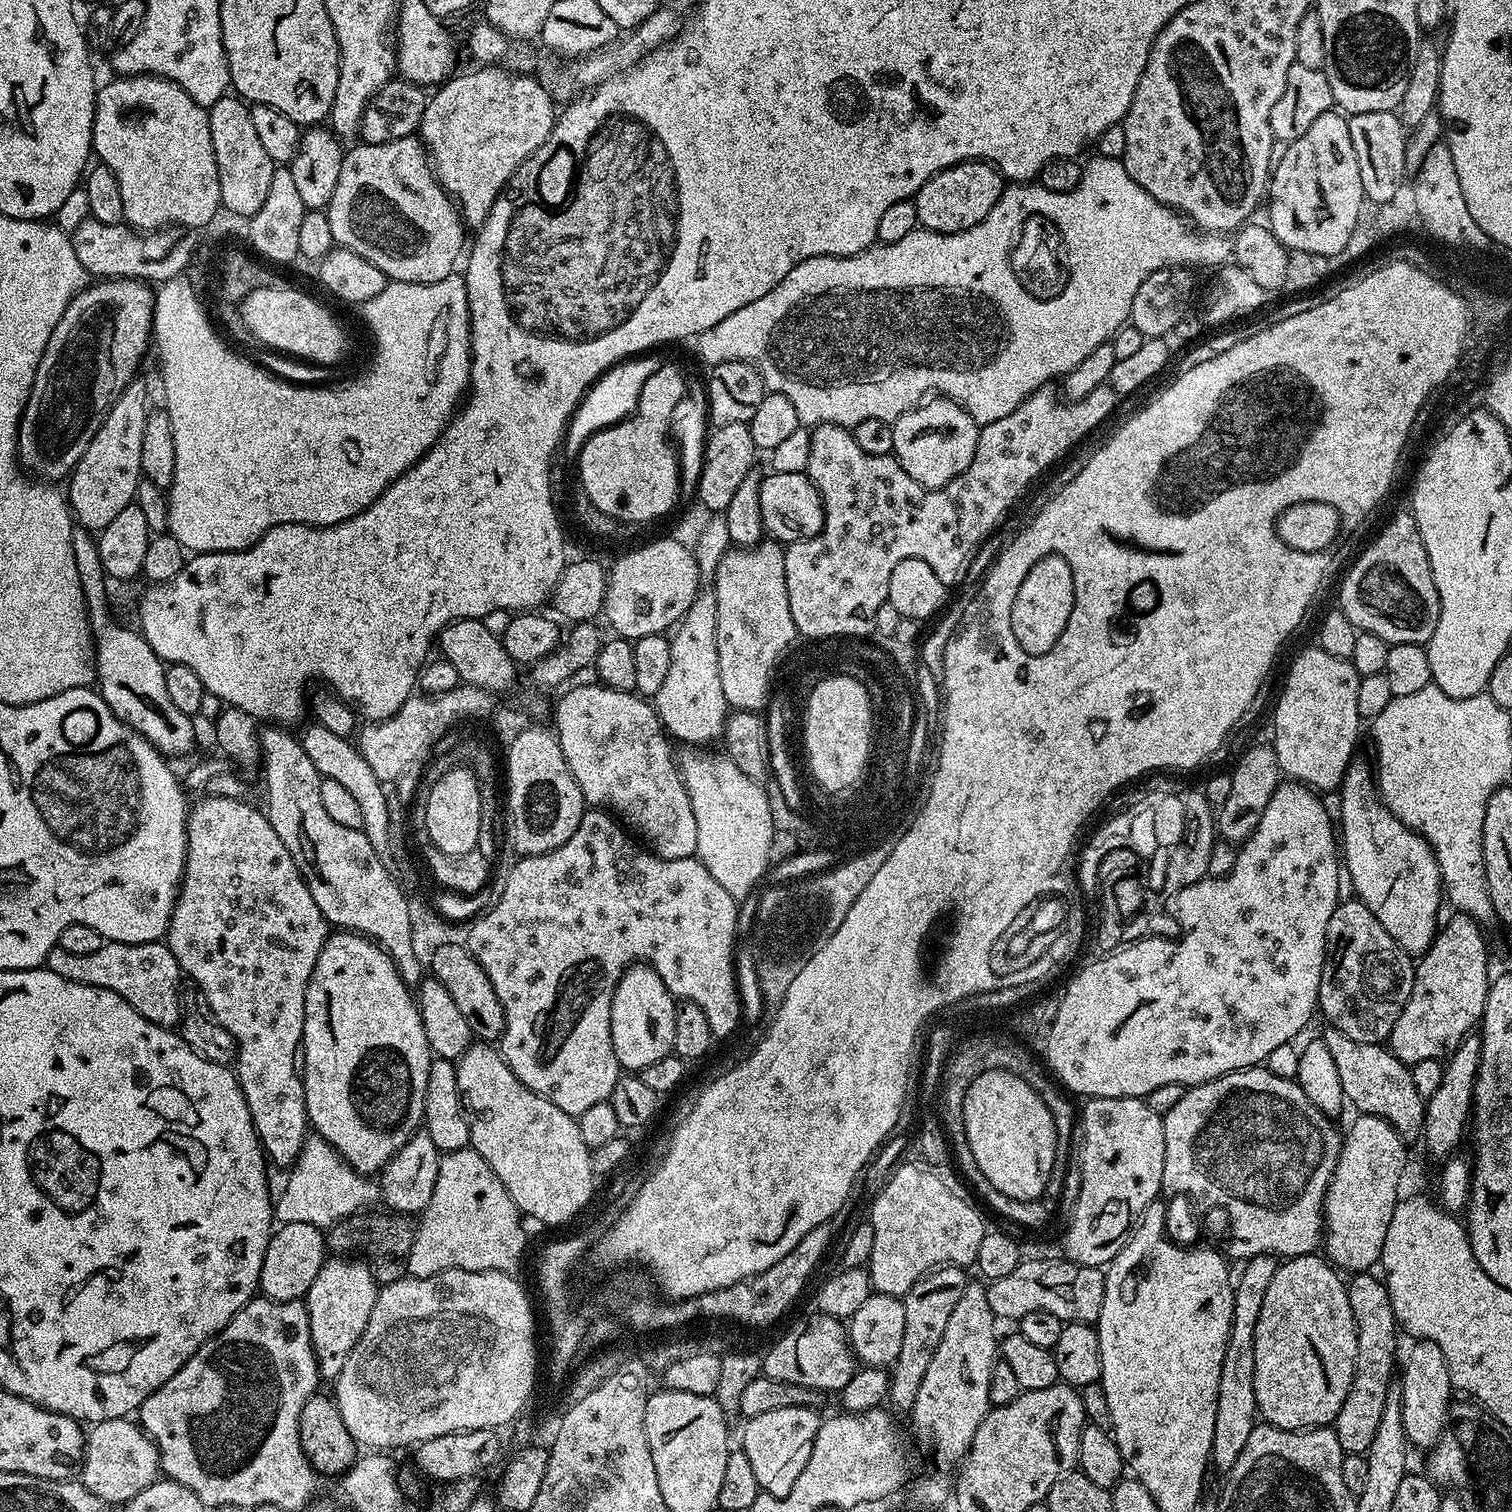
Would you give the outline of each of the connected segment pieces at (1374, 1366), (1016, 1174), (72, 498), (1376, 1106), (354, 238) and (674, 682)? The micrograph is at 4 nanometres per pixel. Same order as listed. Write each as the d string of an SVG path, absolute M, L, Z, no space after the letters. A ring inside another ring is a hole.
M1371 1271L1357 1272L1347 1281L1350 1310L1356 1323L1358 1354L1346 1402L1342 1402L1342 1410L1338 1410L1334 1421L1334 1431L1345 1454L1367 1453L1370 1442L1374 1442L1378 1421L1382 1419L1382 1406L1386 1406L1388 1387L1394 1383L1394 1373L1398 1368L1398 1356L1396 1360L1398 1325L1390 1302L1388 1286L1379 1275L1372 1275L1376 1274Z
M1006 1068L978 1074L964 1095L964 1125L970 1154L994 1190L1015 1200L1038 1200L1047 1193L1056 1161L1056 1127L1046 1102L1021 1076Z
M133 380L116 399L67 481L66 499L75 523L93 534L103 532L136 498L136 488L142 479L142 434L150 411L148 392L142 380Z
M1325 1027L1322 1039L1338 1068L1345 1101L1360 1100L1359 1111L1382 1118L1401 1137L1419 1137L1424 1127L1425 1101L1414 1087L1411 1067L1403 1064L1383 1043L1363 1044L1342 1034L1337 1028Z
M413 134L385 144L360 142L357 145L357 148L349 147L344 153L338 186L334 186L334 198L330 198L326 209L333 245L362 254L362 258L366 258L366 262L374 262L389 281L429 284L442 282L442 278L453 275L457 271L456 259L460 251L461 256L465 251L466 225L456 201L436 179L423 140Z
M704 586L671 633L670 671L666 673L666 682L662 682L662 690L654 697L654 707L665 732L686 746L708 746L711 740L719 741L730 712L722 694L722 678L718 678L717 630L716 589Z

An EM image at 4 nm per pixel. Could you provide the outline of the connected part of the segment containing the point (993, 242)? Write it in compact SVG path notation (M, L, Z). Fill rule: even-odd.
M1099 154L1093 157L1089 164L1083 165L1082 178L1068 192L1043 188L1038 182L1009 183L998 202L994 202L990 214L986 214L982 222L970 226L970 230L935 232L917 226L913 232L906 234L906 238L898 238L898 242L877 242L853 256L806 258L798 262L798 266L794 266L794 270L790 270L790 274L786 274L786 278L782 278L782 282L778 282L778 286L774 286L774 290L768 291L763 298L750 302L750 306L742 306L742 310L734 310L730 318L722 318L718 326L710 326L710 330L700 333L695 341L696 348L708 366L722 362L754 365L768 392L786 394L786 398L790 398L804 426L841 424L851 430L858 422L867 420L895 422L929 394L939 394L962 405L970 418L974 418L981 426L998 422L998 418L1006 418L1006 414L1013 412L1031 392L1051 385L1051 380L1059 381L1070 370L1074 370L1074 366L1078 366L1086 354L1109 343L1112 335L1129 323L1134 296L1142 282L1155 271L1194 264L1220 266L1229 259L1230 244L1224 241L1227 239L1223 235L1197 230L1179 212L1146 194L1146 190L1142 190L1142 186L1138 186L1138 182L1126 174L1123 159Z

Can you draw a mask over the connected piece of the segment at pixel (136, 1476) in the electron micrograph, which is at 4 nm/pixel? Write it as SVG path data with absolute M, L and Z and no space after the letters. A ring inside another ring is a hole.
M128 1418L107 1420L87 1429L78 1480L83 1488L98 1494L107 1504L122 1506L134 1498L134 1494L146 1490L160 1475L160 1451L139 1423Z

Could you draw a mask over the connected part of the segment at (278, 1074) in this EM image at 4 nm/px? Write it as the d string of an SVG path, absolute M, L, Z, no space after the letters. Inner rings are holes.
M205 795L205 800L200 800L191 805L188 814L188 853L184 863L184 878L180 882L180 895L176 897L176 905L172 911L172 917L168 923L166 943L174 954L176 961L180 963L180 971L188 976L200 987L204 1000L208 1003L207 1011L211 1019L222 1025L236 1040L236 1059L234 1071L240 1082L240 1088L246 1098L246 1106L252 1115L252 1121L256 1127L256 1133L260 1144L264 1147L269 1161L277 1160L280 1164L291 1166L295 1164L298 1154L304 1149L304 1141L310 1132L308 1111L306 1110L306 1098L304 1097L304 1077L301 1069L294 1066L294 1054L301 1051L304 1039L304 1007L306 1006L306 990L310 982L310 974L314 970L314 962L318 962L318 954L330 935L330 925L324 919L322 910L318 910L318 902L314 902L314 894L304 881L304 875L298 870L294 858L290 858L290 850L282 846L282 838L274 834L274 826L270 826L267 815L260 812L252 804L247 804L247 799L235 796Z

